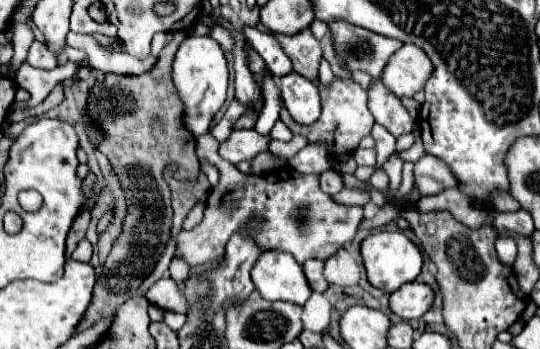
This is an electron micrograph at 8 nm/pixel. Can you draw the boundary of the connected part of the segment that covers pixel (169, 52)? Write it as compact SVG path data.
M173 32L173 40L161 50L153 70L141 76L119 76L105 74L103 86L95 86L87 94L89 116L105 130L107 138L99 144L113 172L117 174L119 186L125 192L127 214L123 218L123 230L113 242L113 248L97 274L93 288L93 300L77 326L77 332L91 328L101 318L111 318L121 304L139 294L139 286L153 272L157 260L165 252L165 246L171 238L171 220L173 220L173 198L171 188L163 180L163 168L169 162L179 164L177 180L195 182L199 170L199 160L195 156L195 138L183 126L183 102L175 92L171 80L171 62L185 40L187 32Z

